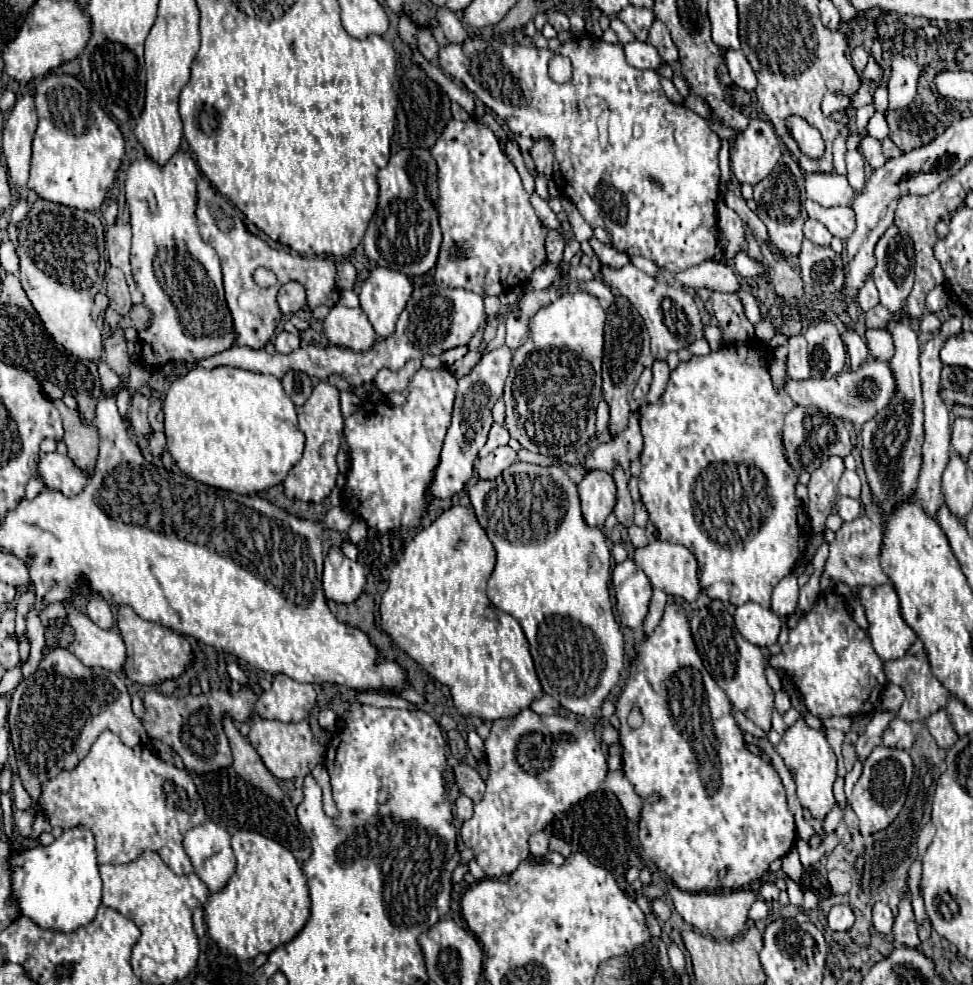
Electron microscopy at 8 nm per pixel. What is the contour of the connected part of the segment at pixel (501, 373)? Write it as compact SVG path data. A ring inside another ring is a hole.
M507 345L487 351L481 355L479 363L473 367L473 371L465 377L459 379L457 387L457 397L455 397L455 409L453 409L453 421L447 431L443 451L441 451L441 461L437 465L437 473L431 483L431 497L433 499L447 499L455 493L459 493L465 483L473 475L473 463L477 459L479 449L487 441L487 433L491 429L491 407L495 401L501 399L503 395L503 385L511 369L511 359L513 359L513 349Z

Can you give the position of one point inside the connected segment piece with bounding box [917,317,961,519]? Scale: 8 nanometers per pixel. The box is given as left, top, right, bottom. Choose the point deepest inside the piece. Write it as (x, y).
(937, 447)

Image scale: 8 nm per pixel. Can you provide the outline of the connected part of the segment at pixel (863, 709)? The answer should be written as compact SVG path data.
M829 593L823 595L813 607L811 611L807 611L803 615L803 619L799 619L797 629L789 631L789 639L787 643L781 647L779 655L769 655L769 665L777 671L785 671L793 683L797 685L799 693L805 699L807 709L817 715L817 717L857 717L857 715L871 715L879 703L883 685L887 683L885 671L883 671L883 661L879 659L879 655L875 653L875 649L871 647L871 641L867 637L867 632L861 629L853 617L849 615L843 597L839 597L837 593Z

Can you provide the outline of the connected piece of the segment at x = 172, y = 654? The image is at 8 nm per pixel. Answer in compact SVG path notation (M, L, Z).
M129 605L119 607L115 621L117 621L119 633L127 645L125 673L129 679L137 681L139 685L159 685L165 679L177 679L193 663L193 649L185 637L181 637L157 623L141 619Z

